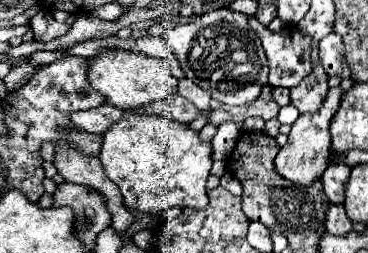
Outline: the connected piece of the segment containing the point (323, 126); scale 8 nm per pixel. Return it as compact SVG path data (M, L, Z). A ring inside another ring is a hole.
M345 85L343 87L335 87L335 89L329 89L329 97L327 101L323 103L323 109L319 109L319 113L313 113L313 115L301 115L291 131L289 131L289 141L285 143L285 147L279 151L279 155L275 157L275 169L277 173L295 183L295 185L301 185L301 187L311 187L321 175L323 175L323 169L327 167L327 161L329 161L329 151L331 151L331 135L329 135L329 123L331 123L331 117L335 115L335 109L339 107L339 97L343 95L345 91Z

